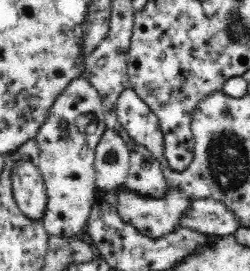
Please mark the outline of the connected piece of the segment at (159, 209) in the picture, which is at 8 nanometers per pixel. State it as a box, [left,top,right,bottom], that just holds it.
[116,187,190,238]

